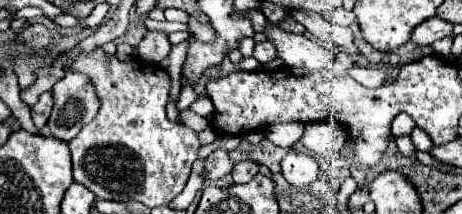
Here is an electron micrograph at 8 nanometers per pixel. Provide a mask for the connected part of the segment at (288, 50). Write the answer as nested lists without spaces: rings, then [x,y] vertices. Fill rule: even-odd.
[[[276,24],[266,26],[268,40],[274,42],[278,58],[290,68],[308,68],[308,70],[328,70],[334,62],[334,54],[322,48],[312,38],[302,34],[288,34]]]

